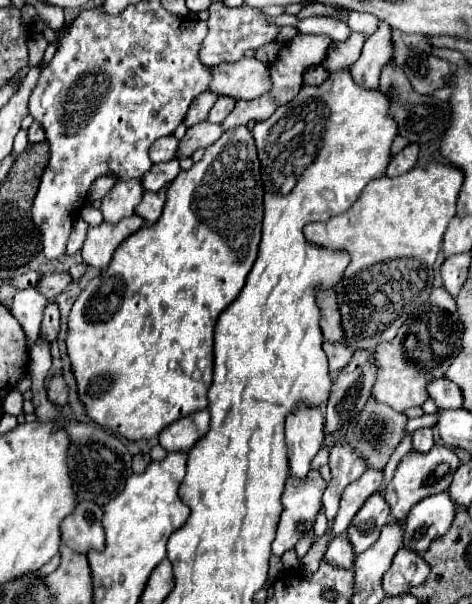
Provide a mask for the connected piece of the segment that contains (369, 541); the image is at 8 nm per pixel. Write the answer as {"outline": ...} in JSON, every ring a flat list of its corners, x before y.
{"outline":[[373,494,347,528,347,538,353,546,353,552,361,554,367,548,371,548,377,542,381,528,387,524,387,520,389,520,389,506,385,506,381,494]]}

